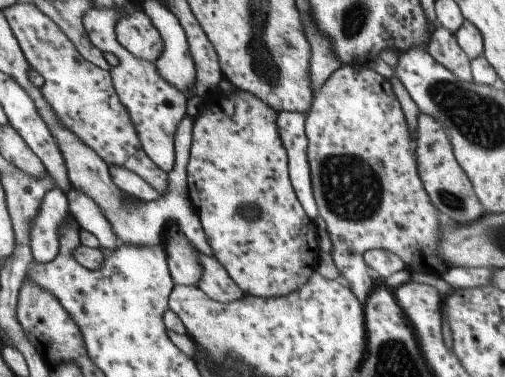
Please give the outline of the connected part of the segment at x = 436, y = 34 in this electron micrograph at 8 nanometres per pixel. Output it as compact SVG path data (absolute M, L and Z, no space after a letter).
M438 27L432 33L428 53L461 82L470 83L470 61L457 46L454 35Z

